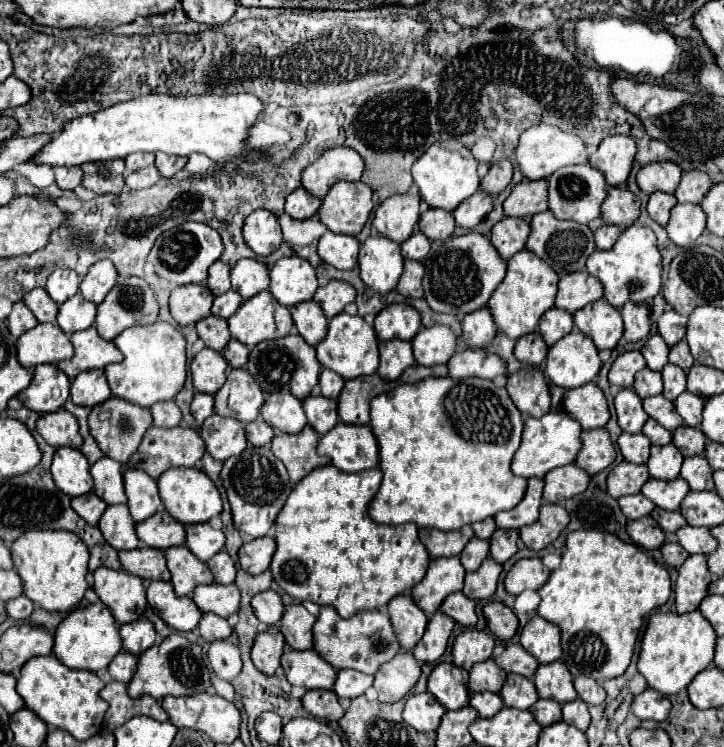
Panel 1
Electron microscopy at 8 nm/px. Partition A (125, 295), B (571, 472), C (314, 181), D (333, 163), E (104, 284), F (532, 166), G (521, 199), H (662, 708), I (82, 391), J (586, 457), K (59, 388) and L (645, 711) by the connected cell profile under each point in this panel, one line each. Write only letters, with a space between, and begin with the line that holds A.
A
B
C D
E
F
G
H L
I
J
K

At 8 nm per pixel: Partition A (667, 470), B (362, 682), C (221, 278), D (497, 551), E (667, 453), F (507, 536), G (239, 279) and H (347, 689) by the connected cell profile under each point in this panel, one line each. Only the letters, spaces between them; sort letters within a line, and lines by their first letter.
A E
B H
C
D F
G

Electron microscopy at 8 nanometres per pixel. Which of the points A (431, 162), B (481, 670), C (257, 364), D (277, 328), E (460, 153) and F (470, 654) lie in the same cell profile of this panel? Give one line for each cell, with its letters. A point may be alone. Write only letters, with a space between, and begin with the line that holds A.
A E
B
C
D
F

